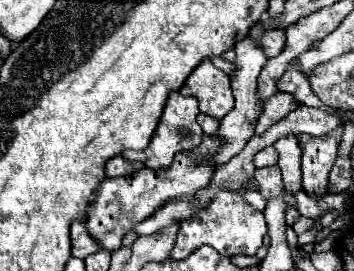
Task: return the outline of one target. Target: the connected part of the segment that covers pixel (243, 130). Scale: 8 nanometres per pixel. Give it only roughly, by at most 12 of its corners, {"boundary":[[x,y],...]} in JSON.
{"boundary":[[250,36],[236,42],[230,74],[236,106],[220,120],[212,166],[230,162],[254,136],[256,96],[268,58]]}

